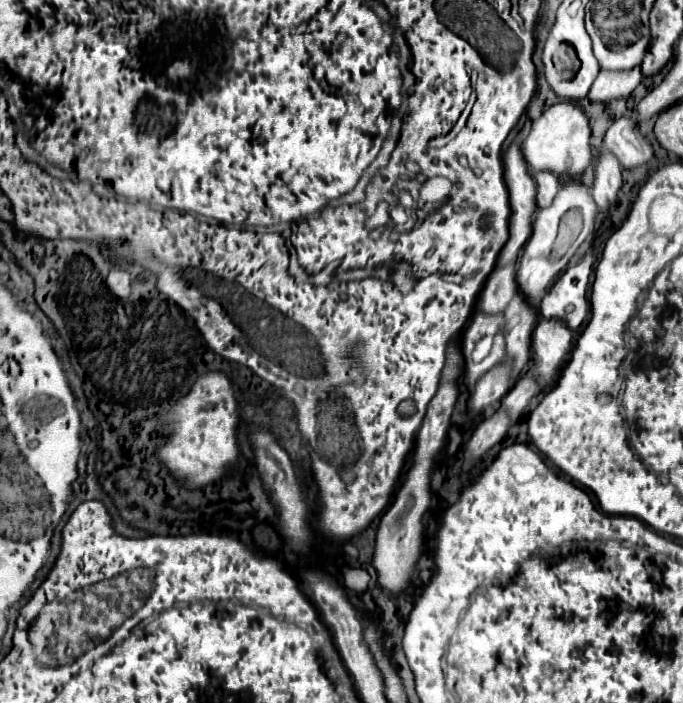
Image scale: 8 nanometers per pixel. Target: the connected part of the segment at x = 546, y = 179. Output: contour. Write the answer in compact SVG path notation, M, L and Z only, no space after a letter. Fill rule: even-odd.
M544 170L544 172L536 172L534 180L536 180L536 186L538 186L538 194L536 194L538 206L540 208L548 206L558 192L558 176L552 174L550 170Z

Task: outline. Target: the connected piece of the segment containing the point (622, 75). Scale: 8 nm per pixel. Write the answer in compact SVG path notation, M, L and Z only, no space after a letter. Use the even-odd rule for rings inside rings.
M636 66L636 70L600 70L598 78L592 84L592 90L588 92L588 98L596 102L628 98L632 90L640 84L640 80L642 80L640 66Z

